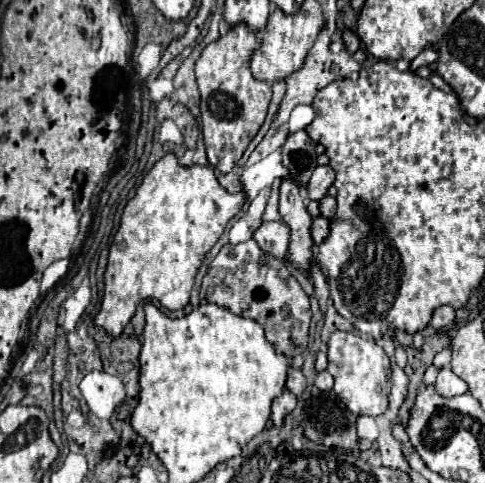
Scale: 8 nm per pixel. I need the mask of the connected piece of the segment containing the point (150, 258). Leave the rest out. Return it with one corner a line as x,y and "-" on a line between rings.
174,153
156,161
122,211
104,273
102,307
94,323
104,327
108,335
118,337
144,299
156,299
170,311
184,309
204,255
244,201
246,193
228,193
208,165
184,167

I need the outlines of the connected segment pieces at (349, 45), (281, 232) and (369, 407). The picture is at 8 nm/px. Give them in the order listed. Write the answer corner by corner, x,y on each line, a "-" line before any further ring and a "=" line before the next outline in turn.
342,31
342,39
344,39
344,45
350,53
356,53
360,49
360,39
354,31
=
268,221
262,223
254,231
254,239
260,245
260,249
276,259
284,259
288,251
288,237
290,229
282,221
=
334,331
328,341
328,373
334,377
334,391
354,415
382,415
388,407
388,365
390,359
380,345
362,335

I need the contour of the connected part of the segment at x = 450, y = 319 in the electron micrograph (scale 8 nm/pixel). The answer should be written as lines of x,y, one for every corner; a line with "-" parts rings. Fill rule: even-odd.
442,305
442,307
436,307
434,309
434,315
430,319
430,325
434,329
442,329
442,327
448,327
452,323
454,323
454,307

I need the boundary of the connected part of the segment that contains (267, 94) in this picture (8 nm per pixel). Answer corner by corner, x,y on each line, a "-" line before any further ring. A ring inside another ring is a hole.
246,25
232,27
224,37
210,43
196,61
196,81
200,87
200,111
202,133
208,153
208,163
220,173
232,171
236,161
246,151
248,143
256,137
264,123
268,103
272,97
272,85
252,77
250,59
258,49
256,33

